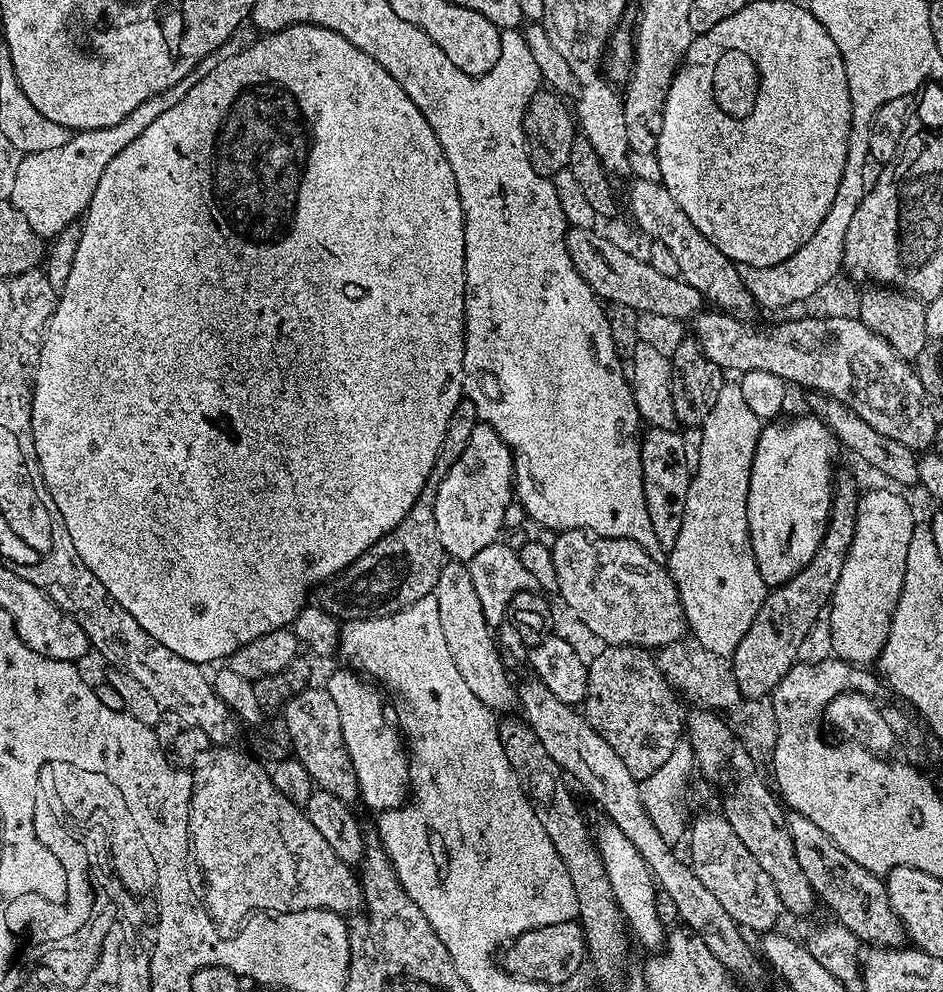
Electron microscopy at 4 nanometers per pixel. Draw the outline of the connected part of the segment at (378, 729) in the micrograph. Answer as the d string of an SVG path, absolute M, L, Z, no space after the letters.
M343 671L333 674L330 691L334 698L334 706L338 706L338 718L342 718L342 738L354 762L360 787L359 799L364 800L366 807L376 808L375 810L399 808L405 803L410 792L405 745L401 737L400 740L396 737L397 729L386 726L382 719L385 701L371 688L373 685L355 671Z

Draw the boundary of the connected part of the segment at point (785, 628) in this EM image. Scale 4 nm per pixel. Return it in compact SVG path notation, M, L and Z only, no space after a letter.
M837 471L834 476L832 512L828 515L826 534L822 534L822 542L818 550L814 550L814 558L810 558L810 562L798 570L794 578L775 585L769 591L758 614L754 614L754 622L750 622L750 630L746 630L746 638L738 642L730 657L736 688L741 697L749 701L767 697L782 682L792 665L797 663L804 639L811 634L816 619L825 615L838 586L838 578L842 578L842 566L854 542L857 499L855 478L848 472Z

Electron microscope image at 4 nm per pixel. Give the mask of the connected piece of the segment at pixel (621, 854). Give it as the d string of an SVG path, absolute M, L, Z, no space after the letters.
M604 822L600 832L598 828L594 839L606 866L606 878L610 878L616 905L620 907L621 917L626 921L630 932L636 935L636 940L642 947L652 948L648 950L663 949L666 943L666 926L658 918L658 885L656 877L646 866L646 858L642 858L642 854L634 850L634 842L630 842L630 838L626 838L626 834L622 834L622 830L618 830L618 826L610 822Z

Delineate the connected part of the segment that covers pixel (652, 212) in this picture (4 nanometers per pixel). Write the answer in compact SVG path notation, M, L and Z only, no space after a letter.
M633 180L628 188L628 212L633 222L650 239L657 240L668 251L669 258L676 263L675 271L679 279L694 286L694 290L698 290L698 294L702 294L713 309L739 320L755 321L758 305L750 290L746 290L746 282L742 282L738 265L726 258L726 254L722 254L722 250L718 250L718 246L714 246L714 242L710 242L710 238L706 238L706 234L702 234L702 230L698 230L690 218L686 218L682 206L678 206L677 200L664 184L659 180Z

